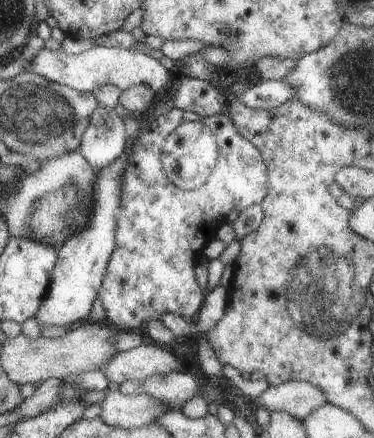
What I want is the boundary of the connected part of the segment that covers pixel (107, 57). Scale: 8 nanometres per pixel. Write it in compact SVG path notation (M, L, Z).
M95 46L93 49L77 55L69 55L61 49L51 50L44 47L31 64L30 71L27 72L39 74L51 81L84 92L94 92L105 84L113 84L121 91L138 85L146 85L157 95L161 95L161 91L169 83L169 71L159 63L157 58L131 48L127 50L122 47Z

